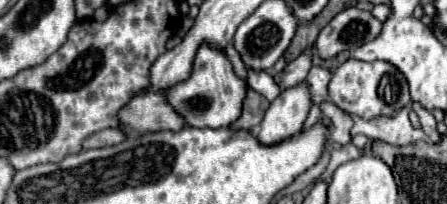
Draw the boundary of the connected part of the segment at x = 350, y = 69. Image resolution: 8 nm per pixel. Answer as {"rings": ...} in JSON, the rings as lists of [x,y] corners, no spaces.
{"rings":[[[348,58],[344,64],[340,64],[330,78],[328,84],[328,98],[342,108],[348,114],[362,116],[362,118],[376,118],[376,116],[390,116],[396,110],[410,104],[410,92],[406,78],[398,68],[394,68],[390,62],[362,62]]]}

